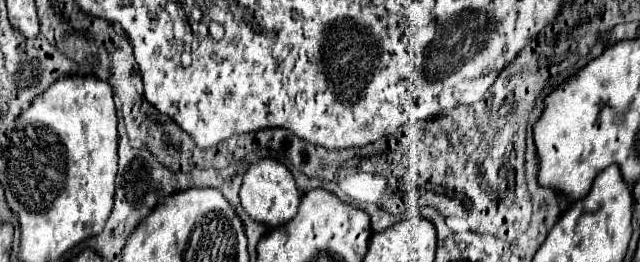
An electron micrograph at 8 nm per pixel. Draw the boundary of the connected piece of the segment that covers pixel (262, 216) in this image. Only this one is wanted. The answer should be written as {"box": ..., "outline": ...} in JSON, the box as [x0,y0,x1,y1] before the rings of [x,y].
{"box":[239,158,301,226],"outline":[[[261,158],[261,160],[253,162],[249,166],[247,174],[243,176],[239,198],[241,198],[243,210],[255,222],[269,224],[269,226],[281,226],[281,224],[287,224],[297,214],[301,194],[299,194],[299,190],[295,186],[293,174],[287,170],[285,164],[281,164],[275,158]]]}

